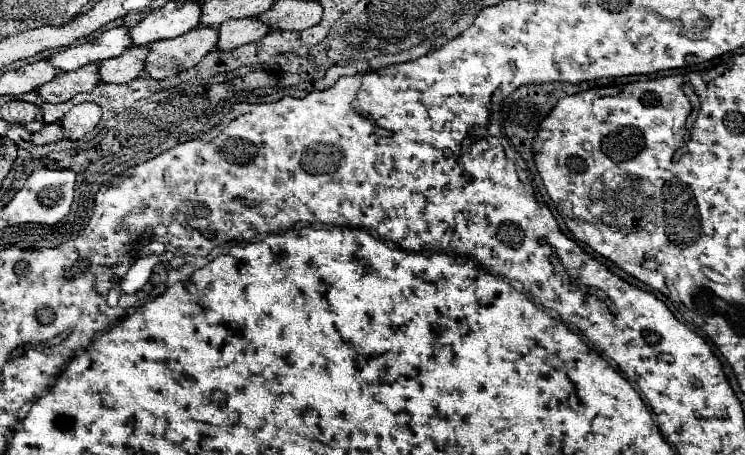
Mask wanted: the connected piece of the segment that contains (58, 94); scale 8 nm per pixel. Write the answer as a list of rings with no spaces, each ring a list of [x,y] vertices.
[[[87,64],[73,72],[61,72],[45,86],[35,90],[47,102],[67,102],[79,92],[91,92],[99,84],[97,64]]]

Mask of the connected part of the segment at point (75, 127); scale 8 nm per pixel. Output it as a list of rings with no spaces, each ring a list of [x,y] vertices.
[[[83,102],[73,106],[63,118],[61,126],[65,130],[65,138],[81,140],[87,132],[91,132],[101,120],[101,108],[91,102]]]

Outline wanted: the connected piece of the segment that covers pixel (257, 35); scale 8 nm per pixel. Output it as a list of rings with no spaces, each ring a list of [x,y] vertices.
[[[239,18],[239,20],[227,20],[219,26],[219,42],[217,50],[233,50],[243,44],[251,44],[261,40],[269,32],[267,26],[257,22],[255,18]]]

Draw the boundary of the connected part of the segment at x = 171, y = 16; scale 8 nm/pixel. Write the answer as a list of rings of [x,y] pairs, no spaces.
[[[169,2],[157,12],[151,12],[149,16],[145,16],[137,26],[129,28],[131,44],[149,46],[151,42],[157,42],[163,38],[175,38],[199,26],[199,16],[201,16],[201,10],[197,2],[185,2],[185,4]]]

